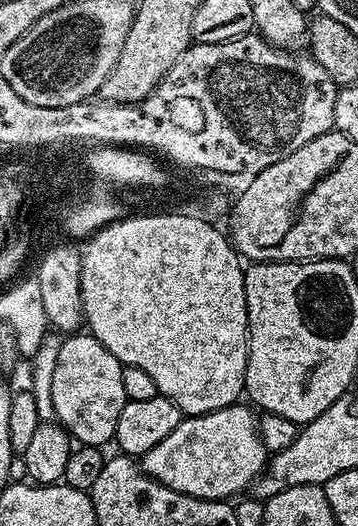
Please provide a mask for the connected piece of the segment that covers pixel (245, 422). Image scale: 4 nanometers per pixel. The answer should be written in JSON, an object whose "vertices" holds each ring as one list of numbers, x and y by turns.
{"vertices":[[237,403,210,414,183,418,160,445,141,456,142,470,174,492,198,499,224,501,241,494,268,465,268,452,259,436,257,416,251,408,242,406]]}

